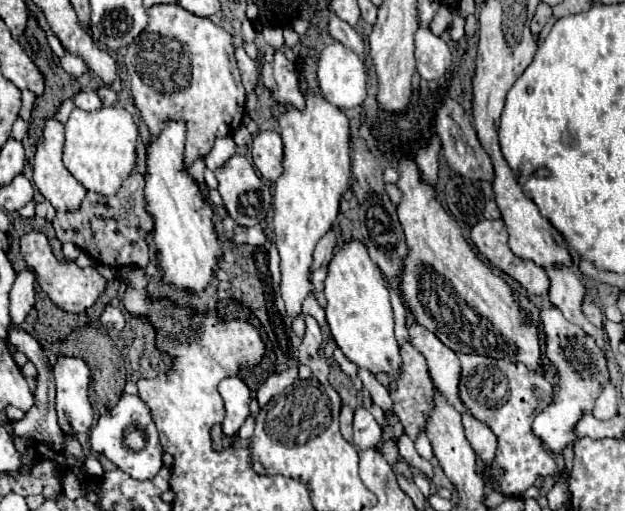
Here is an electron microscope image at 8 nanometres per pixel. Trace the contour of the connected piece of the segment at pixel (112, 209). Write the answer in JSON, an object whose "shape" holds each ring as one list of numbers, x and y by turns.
{"shape":[[133,171,119,189,117,195,105,197,99,193,87,193,83,207,79,211,57,211,53,227,61,243,75,243,83,249,95,263,107,267,147,267,149,245,147,235,153,231,153,219,147,211,147,201,143,199,145,177]]}

